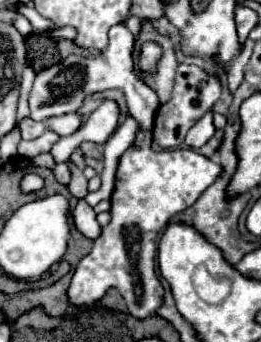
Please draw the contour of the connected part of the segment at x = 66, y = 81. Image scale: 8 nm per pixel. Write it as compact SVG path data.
M115 25L109 31L109 45L101 55L83 57L83 55L69 55L59 65L43 69L35 75L35 83L29 95L31 117L35 121L47 121L49 117L63 115L77 111L83 99L95 91L105 91L109 87L117 87L125 93L131 115L139 121L139 127L153 127L155 111L159 107L157 93L139 77L135 69L135 39L125 25Z

